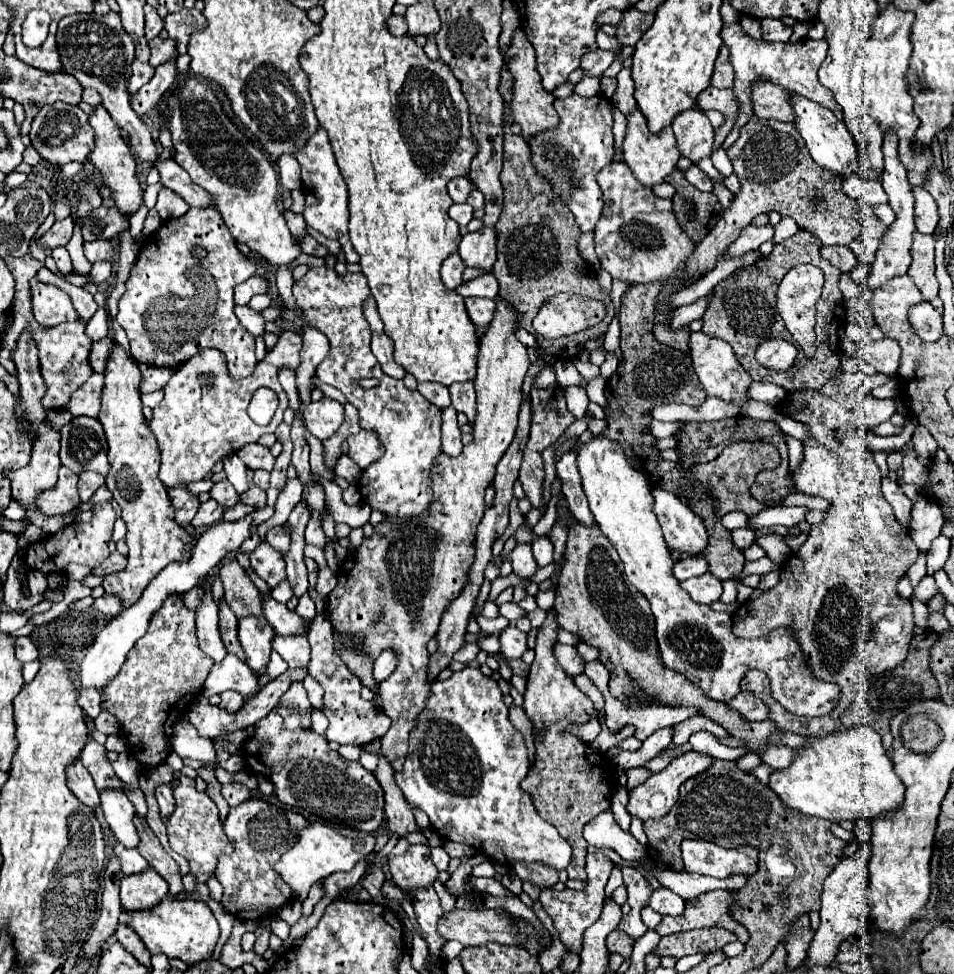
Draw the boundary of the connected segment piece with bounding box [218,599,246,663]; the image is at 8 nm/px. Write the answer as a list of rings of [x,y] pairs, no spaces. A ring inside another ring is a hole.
[[[220,599],[218,607],[220,607],[220,611],[218,611],[218,629],[220,629],[222,643],[226,645],[228,653],[238,655],[238,657],[246,663],[246,655],[244,655],[244,651],[242,651],[238,639],[236,639],[236,623],[238,623],[238,619],[236,619],[236,615],[230,611],[230,607],[226,605],[224,599]]]

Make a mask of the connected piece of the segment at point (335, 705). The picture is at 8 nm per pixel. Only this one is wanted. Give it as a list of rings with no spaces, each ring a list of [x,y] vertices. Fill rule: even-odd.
[[[318,611],[310,629],[308,629],[308,641],[312,645],[312,655],[308,663],[310,675],[322,685],[324,689],[324,715],[328,717],[328,729],[326,729],[326,739],[336,741],[340,745],[352,743],[362,747],[364,743],[370,743],[372,739],[380,739],[388,729],[392,721],[388,715],[378,713],[372,707],[372,701],[362,701],[360,699],[360,679],[342,663],[342,659],[334,653],[334,635],[332,635],[332,625],[326,615],[326,611]]]

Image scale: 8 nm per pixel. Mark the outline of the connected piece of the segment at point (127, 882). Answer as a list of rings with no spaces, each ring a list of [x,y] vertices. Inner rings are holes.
[[[148,867],[146,871],[138,875],[124,875],[120,883],[120,901],[122,909],[150,909],[156,903],[160,903],[168,895],[168,883],[152,869]]]

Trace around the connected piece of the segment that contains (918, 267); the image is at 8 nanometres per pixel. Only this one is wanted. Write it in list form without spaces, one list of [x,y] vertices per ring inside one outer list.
[[[916,231],[910,253],[912,253],[912,263],[908,267],[908,275],[920,289],[922,297],[926,301],[932,301],[934,297],[938,297],[938,281],[934,277],[934,237],[920,235]]]

